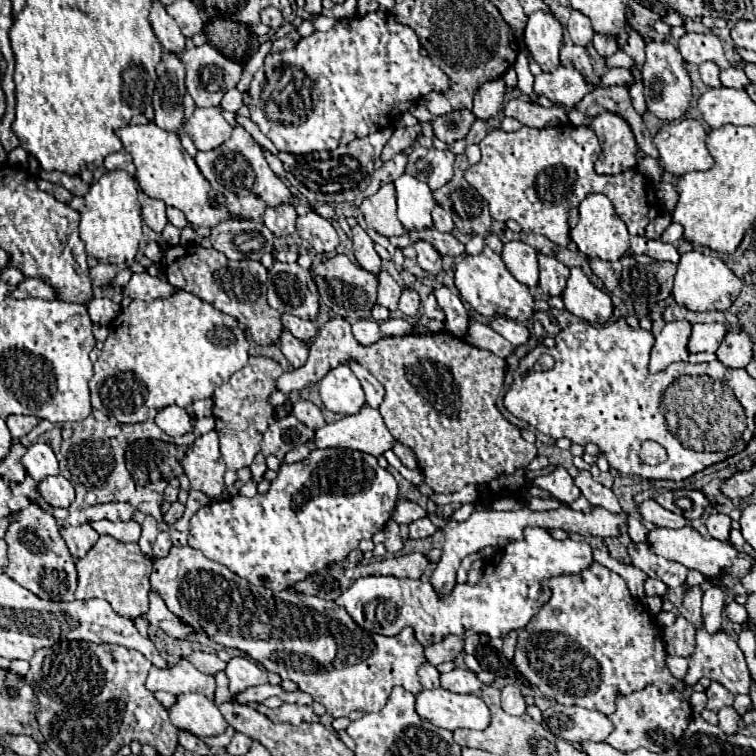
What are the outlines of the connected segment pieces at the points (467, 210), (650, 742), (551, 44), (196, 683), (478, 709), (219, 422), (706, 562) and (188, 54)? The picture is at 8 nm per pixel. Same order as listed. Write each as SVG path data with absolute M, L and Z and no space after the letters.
M457 155L455 159L455 175L453 179L433 191L435 201L447 209L447 203L451 205L451 217L455 221L455 227L461 233L477 233L481 237L485 237L491 231L491 215L489 215L489 207L485 203L485 199L465 181L465 171L467 171L469 163L465 155Z
M649 685L643 691L617 697L617 711L609 715L615 725L615 731L607 737L607 743L619 751L635 751L645 747L653 753L663 753L675 745L675 741L683 735L691 719L691 705L683 699L679 691L661 693L657 687Z
M537 11L529 17L525 27L525 45L543 71L553 71L559 67L561 39L561 23L551 13Z
M181 659L175 667L169 667L165 671L151 667L145 687L149 691L169 691L175 695L203 693L205 697L213 699L215 677L209 677L209 675L197 671L187 659Z
M423 689L417 695L415 711L421 719L431 721L437 727L477 729L483 731L491 723L489 707L477 695L459 695L447 689Z
M249 357L247 365L233 373L227 383L215 389L213 393L213 419L215 431L219 433L221 443L221 457L225 459L227 469L241 469L249 467L255 455L261 449L263 433L267 431L269 419L274 416L275 408L269 403L269 395L277 391L275 381L285 373L285 369L271 357Z
M691 525L681 527L681 529L665 529L665 527L649 529L647 545L649 545L651 553L655 553L659 557L665 557L665 559L671 559L671 561L677 561L677 563L685 565L687 569L695 569L695 571L703 573L707 579L719 577L721 571L725 571L729 577L739 577L741 579L749 573L749 569L755 563L755 559L751 555L747 555L745 551L739 551L733 545L717 541L713 537L703 537Z
M209 43L187 49L181 61L187 67L187 93L197 107L217 107L223 93L235 87L243 73L237 61L223 57Z

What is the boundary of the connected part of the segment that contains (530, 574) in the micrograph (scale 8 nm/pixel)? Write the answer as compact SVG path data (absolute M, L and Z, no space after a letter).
M529 527L523 533L521 541L511 541L505 549L497 551L491 561L485 563L485 573L481 575L481 581L473 587L469 583L455 583L453 591L449 595L441 595L433 589L431 583L423 583L419 579L397 579L397 577L361 577L357 579L341 597L335 599L337 605L345 607L347 613L353 617L353 621L367 629L375 631L379 635L397 635L403 627L411 627L415 631L417 641L423 647L429 647L433 643L443 641L447 635L459 635L465 637L467 631L473 631L477 635L485 633L489 637L505 637L509 631L523 629L529 619L549 601L551 589L547 587L547 579L555 575L567 575L567 573L581 573L593 563L591 547L585 541L557 541L553 539L545 529L541 527Z

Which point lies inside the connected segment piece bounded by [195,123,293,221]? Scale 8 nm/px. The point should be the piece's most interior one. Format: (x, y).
(238, 169)

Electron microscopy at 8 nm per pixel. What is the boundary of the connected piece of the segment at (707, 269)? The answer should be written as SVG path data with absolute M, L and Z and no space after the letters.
M689 251L683 253L679 263L677 263L677 275L675 275L675 285L673 285L673 299L687 307L689 311L725 311L733 305L733 301L741 293L741 279L719 259L703 255L699 251Z

